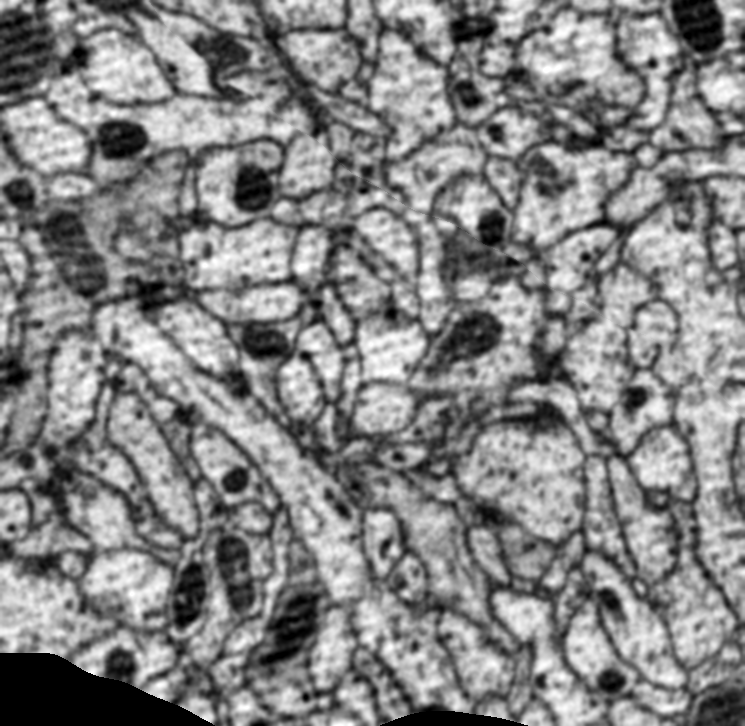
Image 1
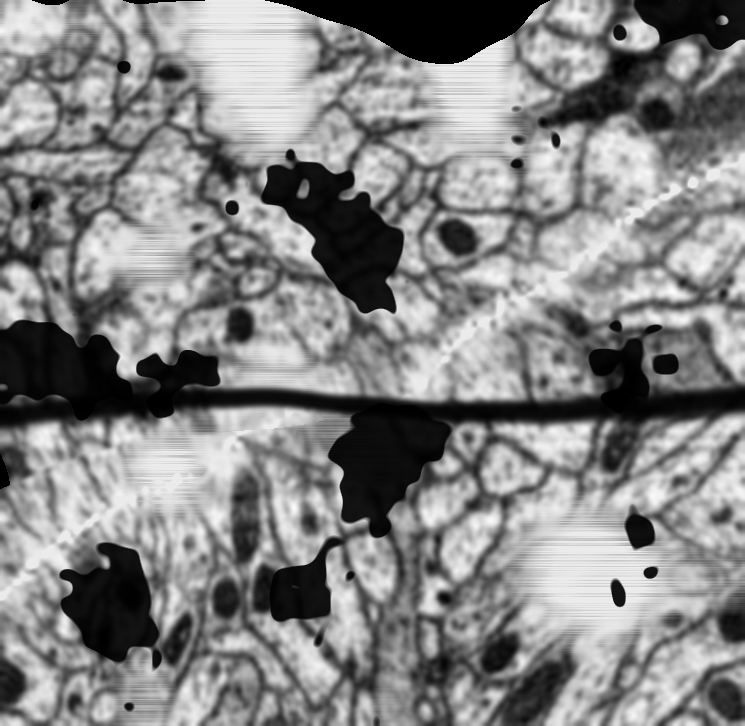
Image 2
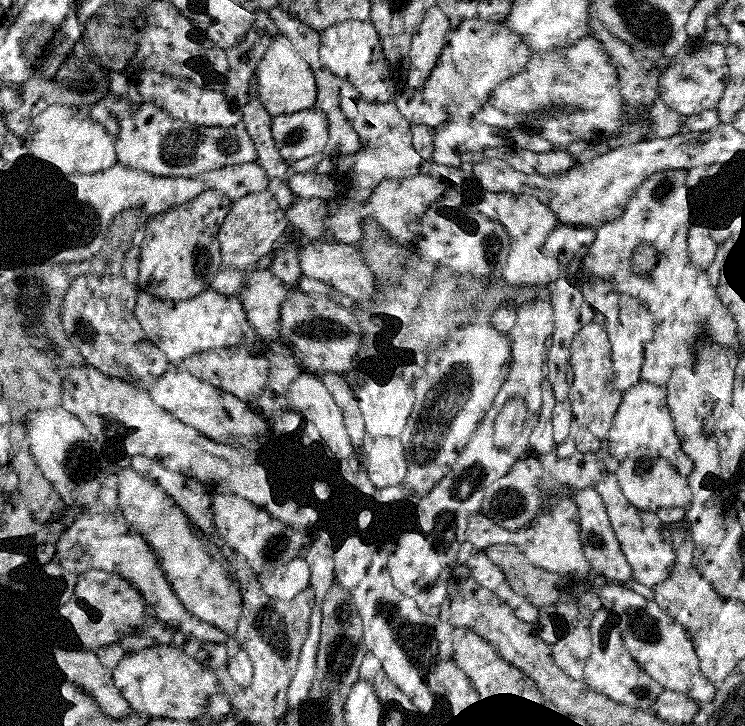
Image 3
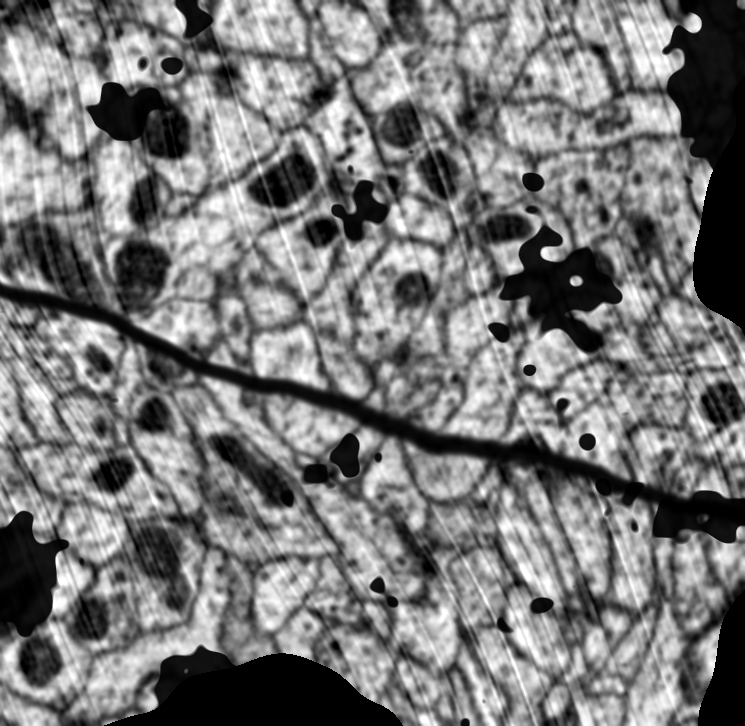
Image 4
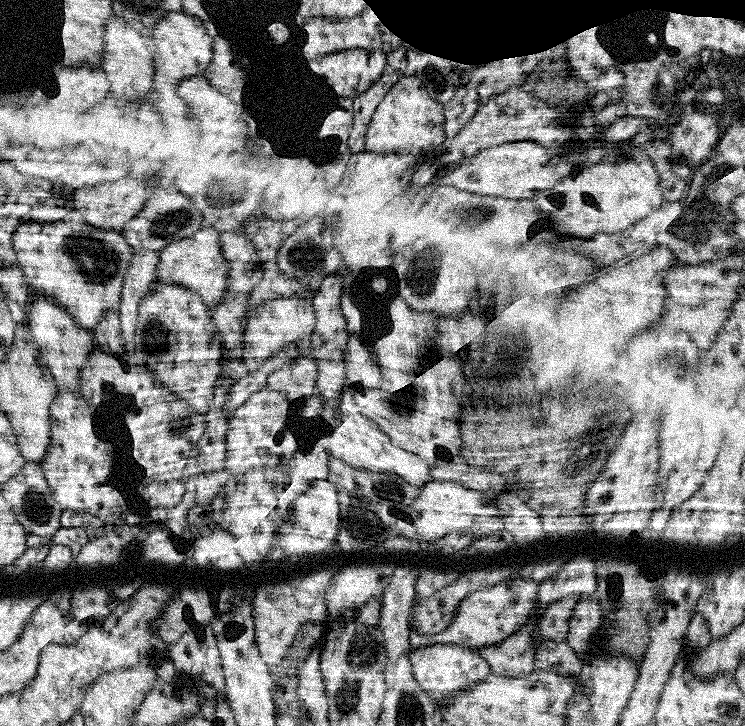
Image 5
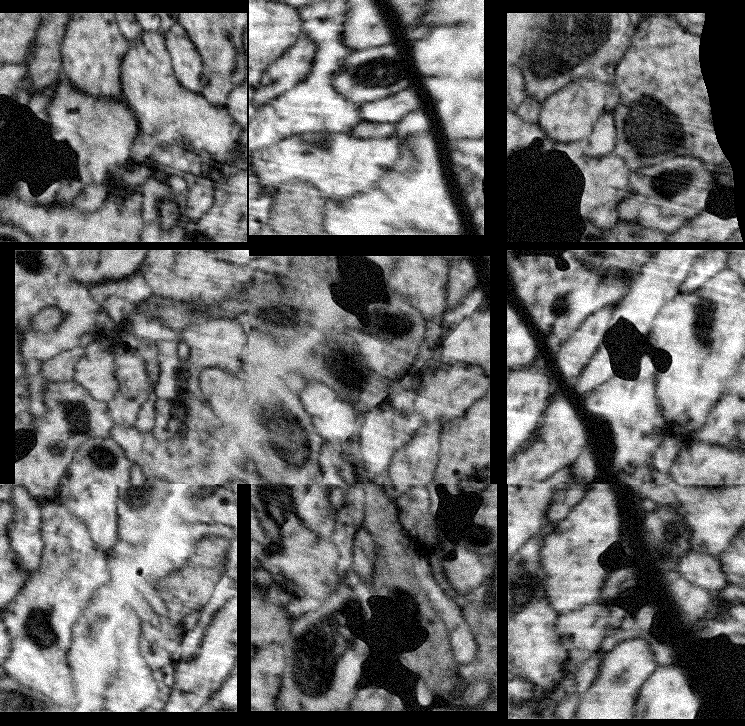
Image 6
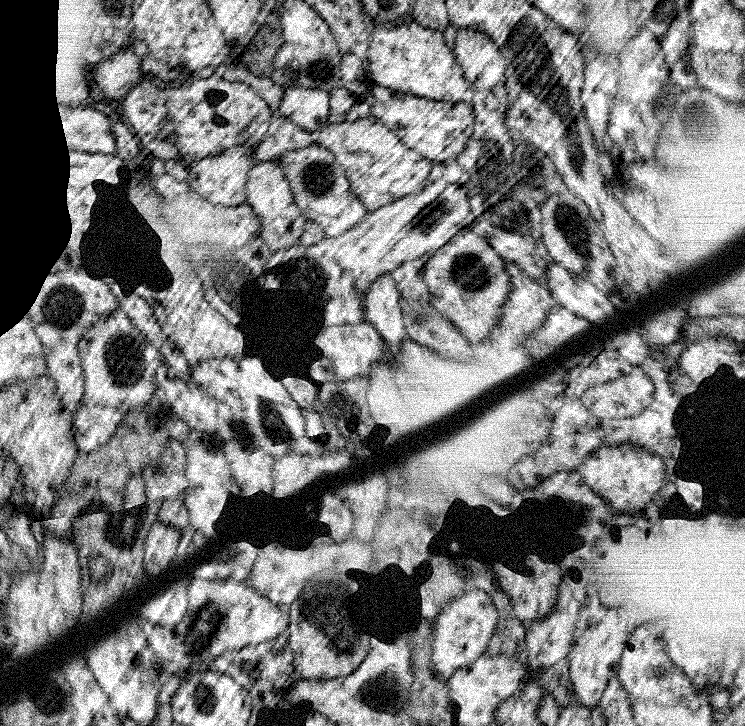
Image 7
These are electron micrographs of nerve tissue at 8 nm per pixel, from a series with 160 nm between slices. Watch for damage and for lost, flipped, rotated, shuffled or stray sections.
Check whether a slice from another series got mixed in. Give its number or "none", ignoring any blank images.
none

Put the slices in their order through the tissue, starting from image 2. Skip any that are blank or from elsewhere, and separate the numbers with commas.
2, 6, 3, 1, 5, 4, 7

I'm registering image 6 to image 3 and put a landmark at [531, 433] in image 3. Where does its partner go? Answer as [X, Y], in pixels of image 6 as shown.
[207, 410]

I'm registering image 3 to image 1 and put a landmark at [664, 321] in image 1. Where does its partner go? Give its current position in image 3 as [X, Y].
[638, 315]

